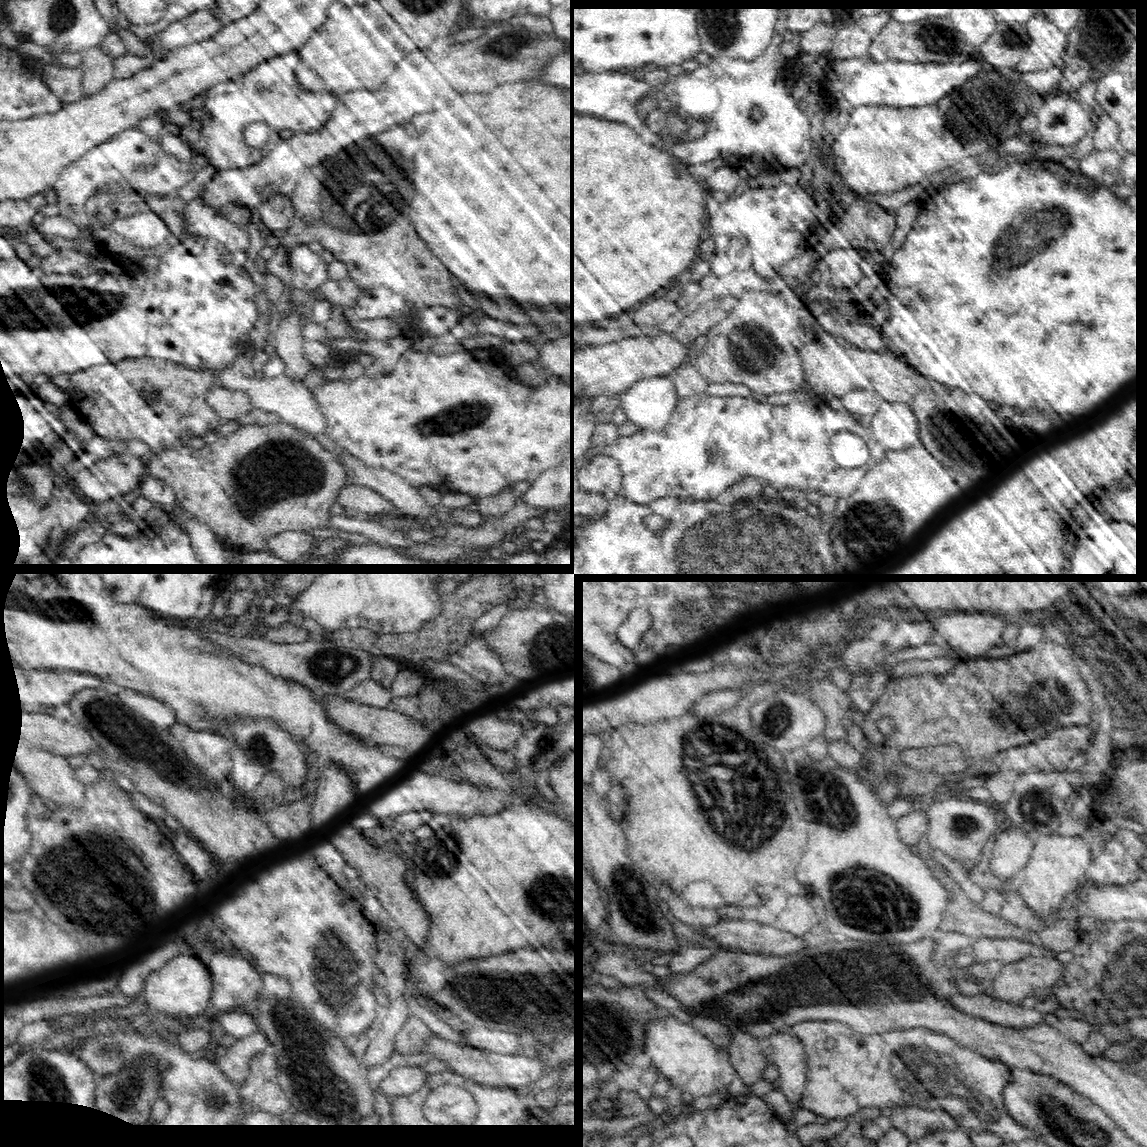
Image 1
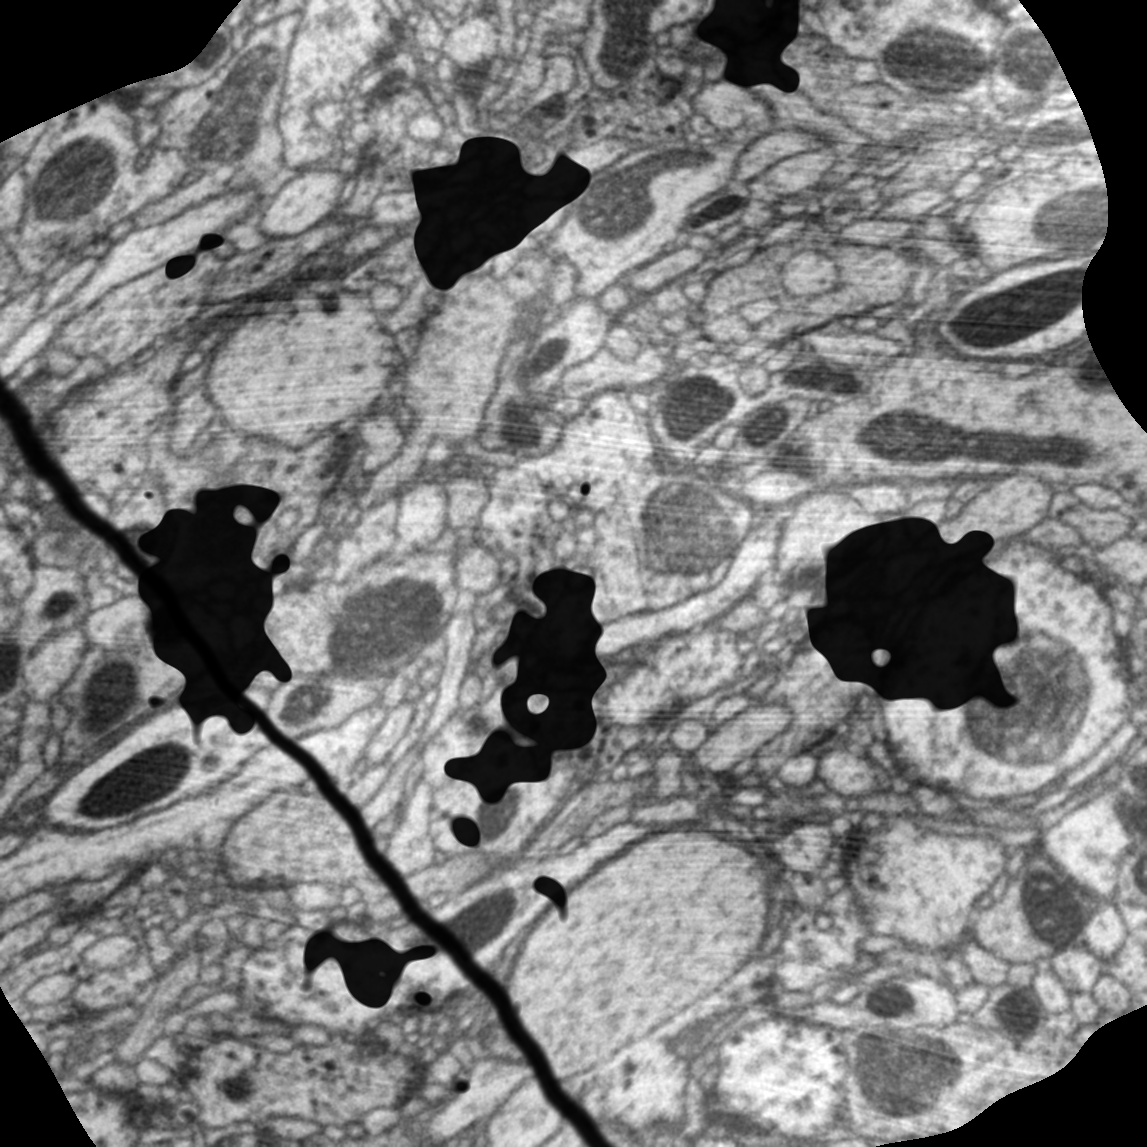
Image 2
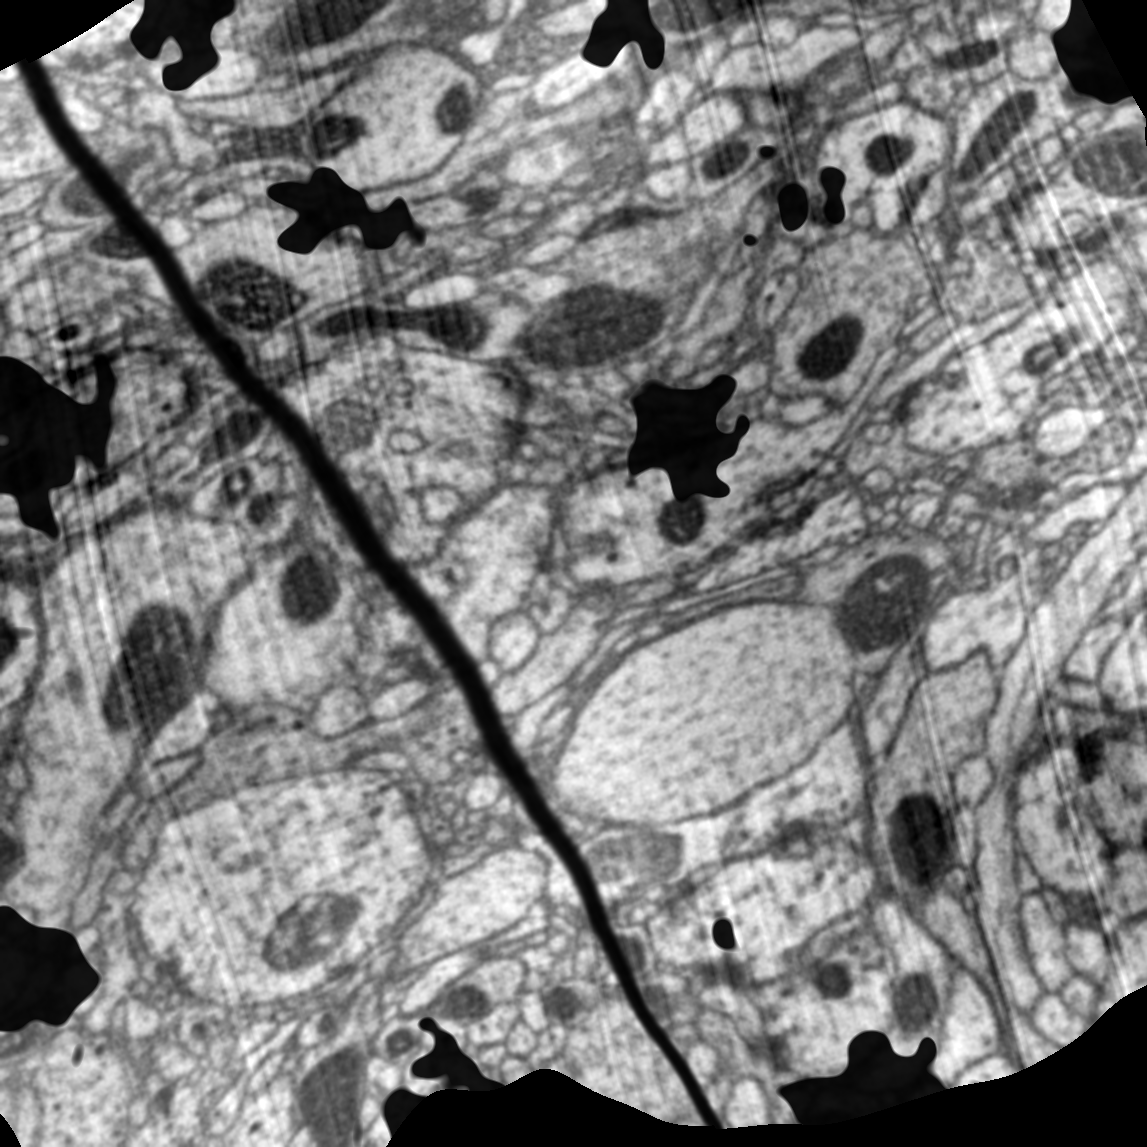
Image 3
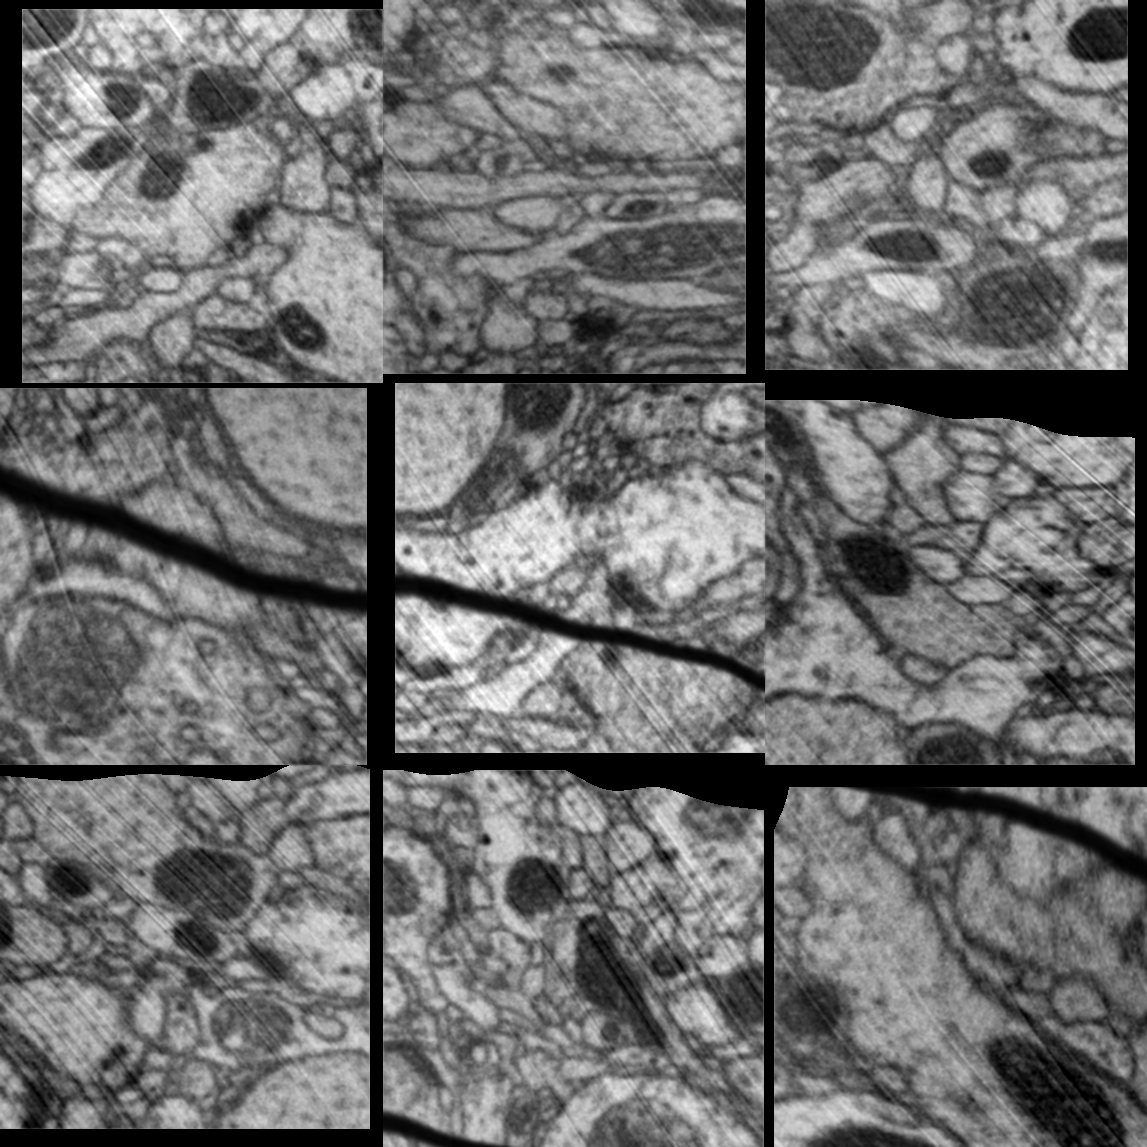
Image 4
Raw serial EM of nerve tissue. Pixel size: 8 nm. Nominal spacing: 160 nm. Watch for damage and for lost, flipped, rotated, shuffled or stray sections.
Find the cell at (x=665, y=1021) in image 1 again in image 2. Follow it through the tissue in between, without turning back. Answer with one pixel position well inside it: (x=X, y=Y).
(x=304, y=201)

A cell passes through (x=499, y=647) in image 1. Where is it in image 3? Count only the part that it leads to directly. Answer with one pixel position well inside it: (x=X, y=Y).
(x=475, y=329)

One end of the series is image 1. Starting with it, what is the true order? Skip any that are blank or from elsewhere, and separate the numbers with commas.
1, 3, 4, 2

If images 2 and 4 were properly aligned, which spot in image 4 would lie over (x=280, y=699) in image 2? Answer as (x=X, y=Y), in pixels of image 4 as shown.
(x=927, y=43)

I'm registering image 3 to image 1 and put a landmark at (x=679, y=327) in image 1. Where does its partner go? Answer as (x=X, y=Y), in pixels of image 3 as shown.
(x=535, y=701)

